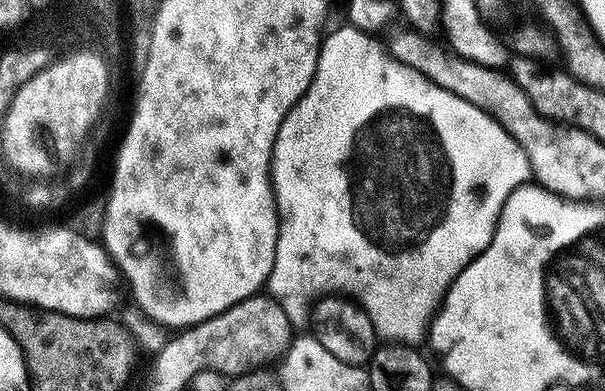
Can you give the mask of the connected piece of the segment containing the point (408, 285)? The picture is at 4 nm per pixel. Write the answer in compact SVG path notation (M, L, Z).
M352 25L344 26L335 28L330 35L328 32L322 38L313 80L297 103L289 109L275 137L269 161L269 178L279 222L289 223L289 231L277 231L277 243L283 243L283 249L275 249L267 291L291 316L294 324L308 321L309 306L320 295L348 297L357 304L364 318L371 321L374 332L380 338L381 335L385 338L382 340L417 345L421 338L426 338L433 316L442 306L445 294L457 280L461 270L479 253L483 253L487 245L491 245L491 237L497 228L497 218L507 197L515 188L530 182L529 162L515 137L511 137L511 133L507 133L507 129L503 129L499 121L483 113L483 109L471 105L471 101L463 101L463 97L455 97L455 93L435 85L435 81L431 81L423 73L400 63L389 54L386 44L380 43L377 40L380 38L374 37L370 32L360 31Z

